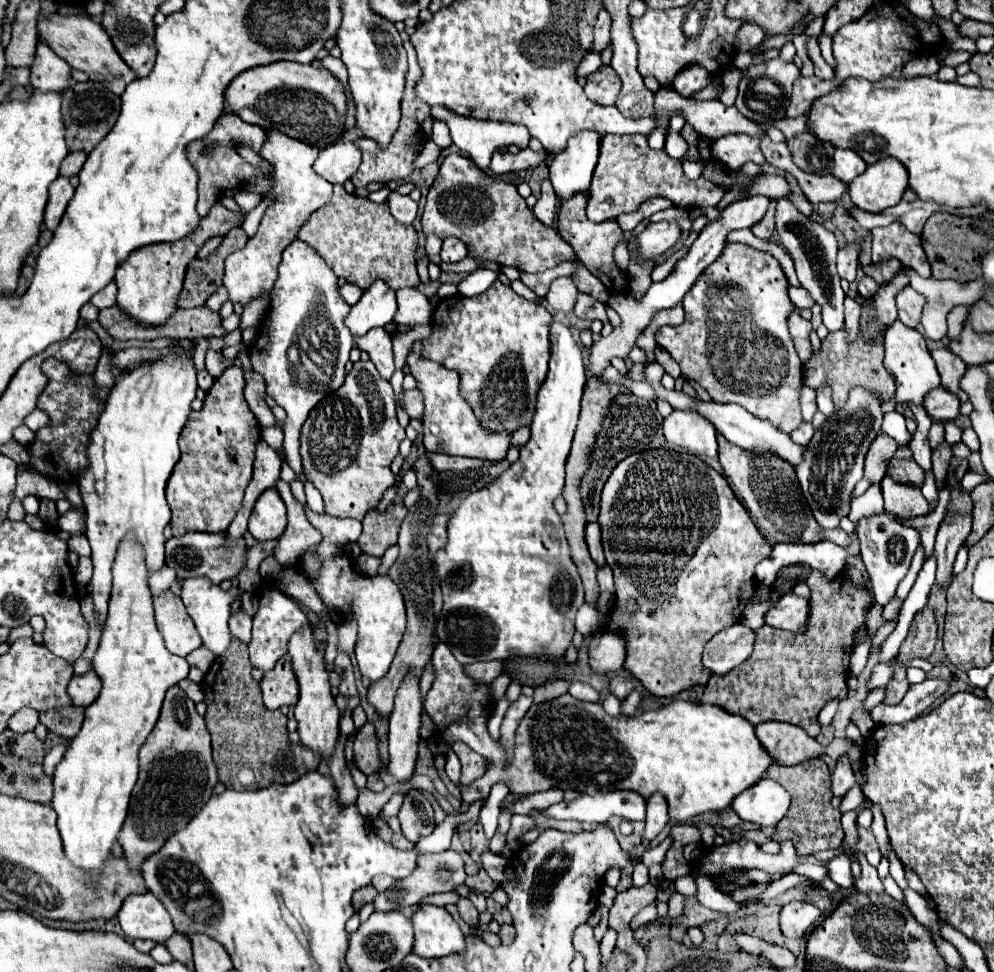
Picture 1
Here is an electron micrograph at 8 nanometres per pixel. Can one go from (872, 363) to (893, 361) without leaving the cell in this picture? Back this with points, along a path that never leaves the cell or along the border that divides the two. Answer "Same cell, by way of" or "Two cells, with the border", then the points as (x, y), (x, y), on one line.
Two cells, with the border (881, 403), (886, 403), (889, 400), (892, 400), (896, 393), (894, 377), (884, 368), (883, 365), (883, 359), (885, 356), (884, 332)

